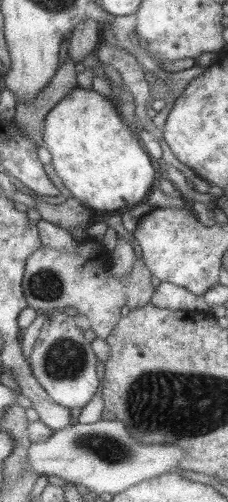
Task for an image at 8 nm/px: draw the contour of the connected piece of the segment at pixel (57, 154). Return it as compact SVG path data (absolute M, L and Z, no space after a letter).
M75 88L67 93L44 117L44 145L51 153L52 165L74 198L101 211L133 208L143 202L155 181L155 167L137 131L126 122L116 103L93 89Z

